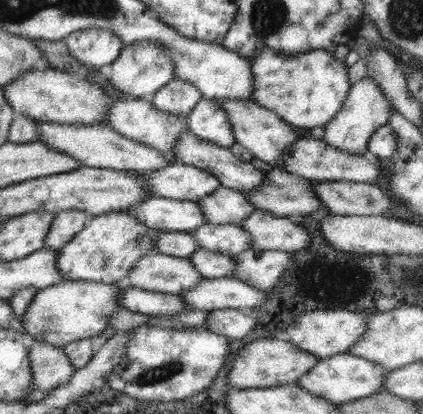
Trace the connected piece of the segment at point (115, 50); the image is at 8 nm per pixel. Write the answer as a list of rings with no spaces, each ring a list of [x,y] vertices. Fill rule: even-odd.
[[[101,28],[71,33],[64,38],[64,42],[70,54],[89,70],[107,70],[124,48],[119,35]]]

